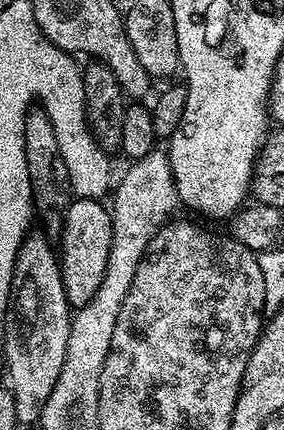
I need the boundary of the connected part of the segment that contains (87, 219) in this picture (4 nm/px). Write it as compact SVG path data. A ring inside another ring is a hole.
M72 198L63 212L63 234L59 242L59 268L63 274L67 302L75 309L89 305L89 301L93 301L93 293L101 289L105 265L109 265L110 210L97 199Z

